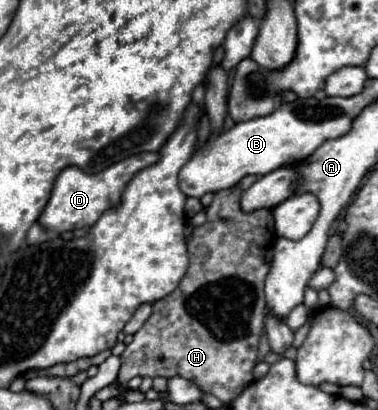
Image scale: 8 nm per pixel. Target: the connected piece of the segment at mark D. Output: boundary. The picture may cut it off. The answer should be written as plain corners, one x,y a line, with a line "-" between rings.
143,153
143,155
131,155
95,175
87,175
77,167
63,169
55,181
51,199
49,199
47,207
43,209
39,223
45,229
55,229
59,233
71,231
71,229
81,229
81,227
93,227
105,211
119,207
121,195
123,195
121,191
123,191
123,187
127,187
127,183
133,179
133,175
139,173
143,167
151,167
151,163
157,163
157,161
159,161
159,153

